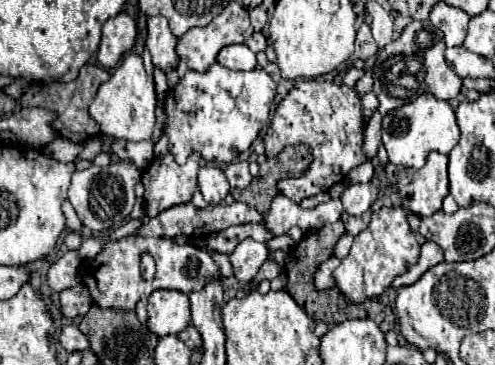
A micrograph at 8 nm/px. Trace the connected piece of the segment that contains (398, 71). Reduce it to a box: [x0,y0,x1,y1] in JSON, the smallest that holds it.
[372,21,462,115]

